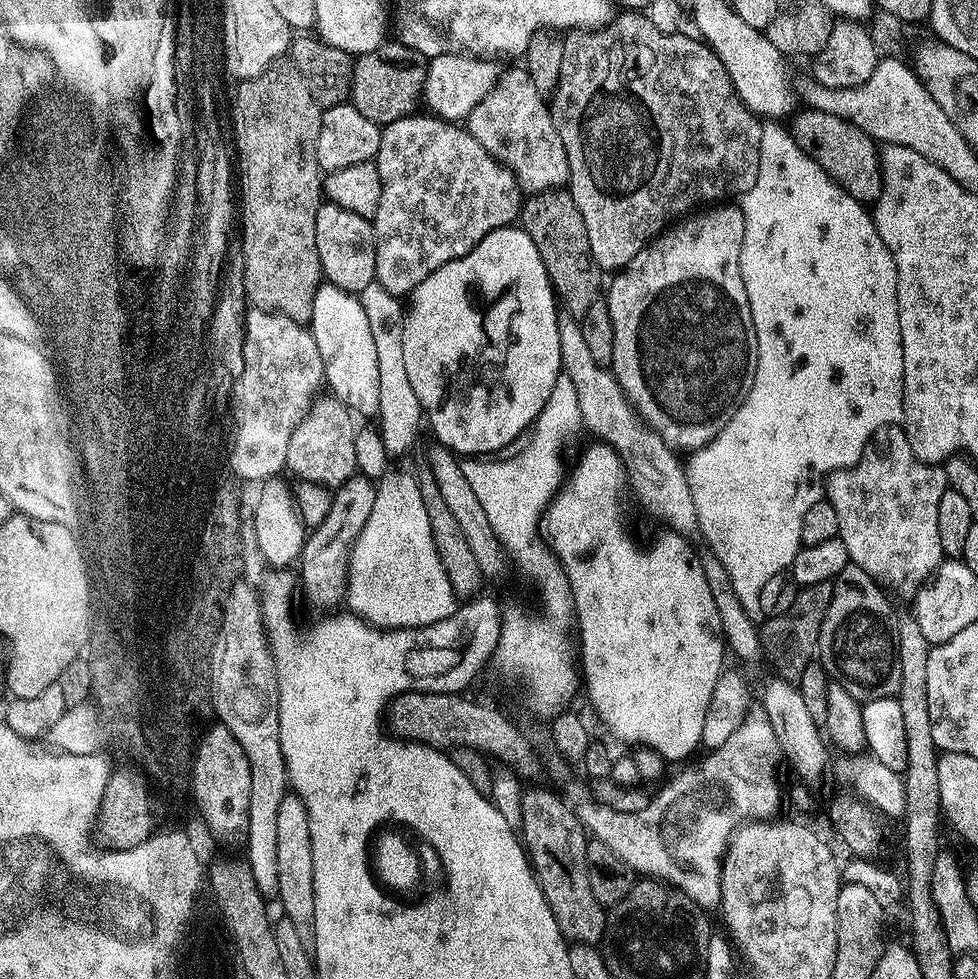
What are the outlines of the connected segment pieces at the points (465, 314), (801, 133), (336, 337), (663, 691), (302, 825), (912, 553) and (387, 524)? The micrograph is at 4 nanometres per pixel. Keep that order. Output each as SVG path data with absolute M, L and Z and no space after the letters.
M505 226L494 230L490 234L486 234L486 238L482 238L482 242L478 242L478 246L474 246L474 250L470 250L462 258L458 258L454 262L446 262L446 266L442 266L438 270L434 270L434 274L430 274L430 278L426 278L426 282L422 282L410 294L412 305L407 305L404 314L404 325L402 326L402 359L406 365L406 375L410 378L411 389L418 396L418 402L421 403L423 419L426 421L427 427L432 427L432 432L437 436L439 443L443 447L448 448L452 452L459 454L464 458L484 458L489 454L500 454L503 448L508 448L520 435L527 433L529 429L535 425L540 411L546 406L546 402L550 398L550 390L554 390L554 382L562 374L562 365L560 363L560 343L558 342L558 322L561 317L558 315L558 301L555 292L552 291L552 283L546 274L546 266L542 266L542 254L538 254L538 246L534 246L534 242L530 242L530 234L526 234L523 228L519 226Z
M811 106L806 110L800 117L797 115L796 122L790 126L792 136L800 149L810 154L810 158L814 158L814 162L818 162L818 166L822 166L828 177L838 186L842 186L842 190L846 190L850 198L865 206L875 205L878 197L884 192L877 141L858 130L858 126L848 120L838 118L834 114L826 114Z
M324 282L314 294L314 310L310 321L310 331L318 346L318 354L322 354L324 367L324 383L327 391L334 394L349 412L360 416L375 417L379 410L379 372L377 347L371 334L369 319L353 293L342 290L338 286Z
M592 442L592 445L580 456L576 469L567 473L566 479L556 496L552 499L548 509L542 517L542 532L546 543L552 549L556 560L564 569L566 578L572 587L572 606L575 619L580 619L580 646L584 658L584 670L588 682L588 694L592 708L600 715L600 720L620 740L625 740L631 746L643 746L658 750L666 762L684 760L695 748L701 747L702 728L705 725L707 707L710 706L711 694L714 692L715 683L726 668L726 645L722 618L718 618L718 606L714 606L714 597L710 592L709 583L703 574L700 560L696 556L696 548L689 541L683 540L677 532L664 530L661 536L656 536L652 544L645 548L636 548L636 540L624 521L624 504L620 499L624 496L624 488L629 487L628 473L624 471L624 461L620 453L613 450L609 444Z
M285 795L278 806L278 830L276 830L276 861L278 862L278 882L274 889L280 895L280 904L284 907L282 916L293 922L298 936L305 942L312 939L314 926L314 854L310 838L310 818L308 810L299 796Z
M903 427L878 430L864 448L860 461L852 468L833 473L826 482L826 499L838 514L838 539L846 546L849 561L866 570L866 574L893 584L900 592L915 593L945 559L942 538L938 538L938 501L946 489L948 479L943 467L919 460L910 450Z
M393 472L377 483L374 510L352 548L345 603L353 615L382 630L424 628L452 616L458 597L438 556L415 475Z

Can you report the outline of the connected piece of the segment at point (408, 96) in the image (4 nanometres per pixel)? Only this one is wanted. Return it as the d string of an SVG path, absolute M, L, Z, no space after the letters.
M385 42L374 50L361 52L352 65L350 103L356 107L358 114L381 126L394 122L400 116L413 115L422 100L427 69L425 57L399 42Z

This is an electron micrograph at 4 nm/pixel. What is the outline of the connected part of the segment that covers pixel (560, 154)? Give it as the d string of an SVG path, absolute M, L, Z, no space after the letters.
M527 67L512 68L501 71L499 80L474 106L474 110L466 118L466 127L469 134L478 138L482 146L494 159L503 162L516 175L521 189L525 193L544 192L547 188L558 188L568 183L568 163L566 162L566 146L562 146L562 138L556 129L556 122L552 114L549 101L542 94L538 94L534 82L530 78Z

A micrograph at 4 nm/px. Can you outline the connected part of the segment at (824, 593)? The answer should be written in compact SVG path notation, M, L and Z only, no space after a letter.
M832 581L818 582L814 586L803 586L797 591L794 603L786 614L769 616L759 625L760 641L764 647L763 659L772 663L771 671L784 680L799 681L802 670L813 663L820 646L822 618L832 597Z

